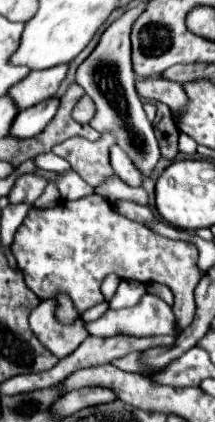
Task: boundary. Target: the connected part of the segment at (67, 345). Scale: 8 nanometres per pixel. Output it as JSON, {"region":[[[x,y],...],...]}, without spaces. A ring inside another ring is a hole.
{"region":[[[42,299],[30,315],[30,327],[38,341],[56,357],[70,355],[86,337],[84,321],[74,321],[72,325],[60,325],[54,317],[54,299]]]}

